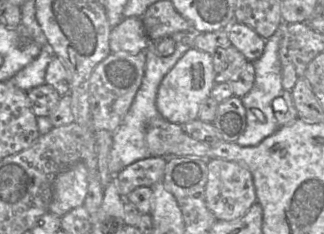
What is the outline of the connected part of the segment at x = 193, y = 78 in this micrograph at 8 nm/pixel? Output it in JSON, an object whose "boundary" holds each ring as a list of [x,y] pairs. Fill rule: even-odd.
{"boundary":[[[190,48],[162,79],[156,97],[156,107],[168,122],[184,125],[198,119],[202,103],[211,96],[215,85],[212,54]]]}

